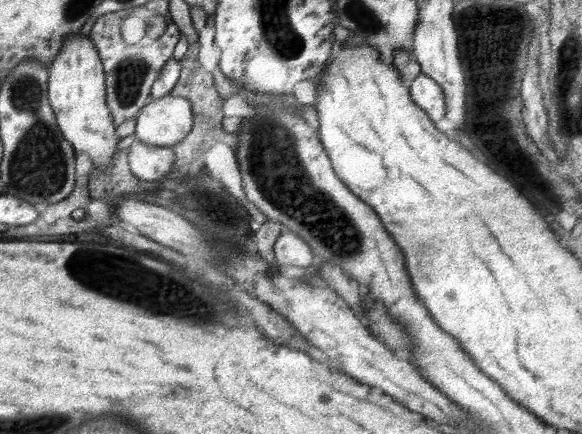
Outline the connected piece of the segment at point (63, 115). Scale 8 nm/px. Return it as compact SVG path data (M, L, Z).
M76 32L68 38L64 38L64 44L60 46L60 53L56 54L56 58L54 58L48 70L48 99L64 139L72 144L76 156L80 153L88 154L93 162L94 169L99 171L111 169L109 163L118 151L116 147L120 139L116 135L116 127L112 123L114 117L112 117L108 105L106 105L105 73L98 50L94 48L94 42L81 32Z

